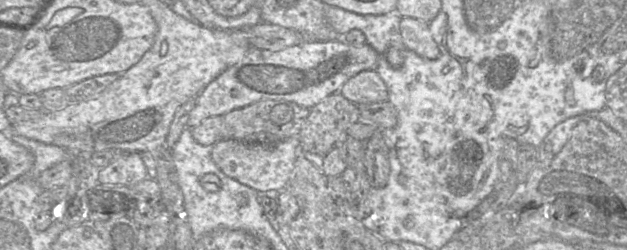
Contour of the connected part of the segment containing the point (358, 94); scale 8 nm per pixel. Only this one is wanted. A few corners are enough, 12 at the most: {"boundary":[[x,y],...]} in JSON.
{"boundary":[[374,70],[359,72],[339,93],[357,105],[388,100]]}

